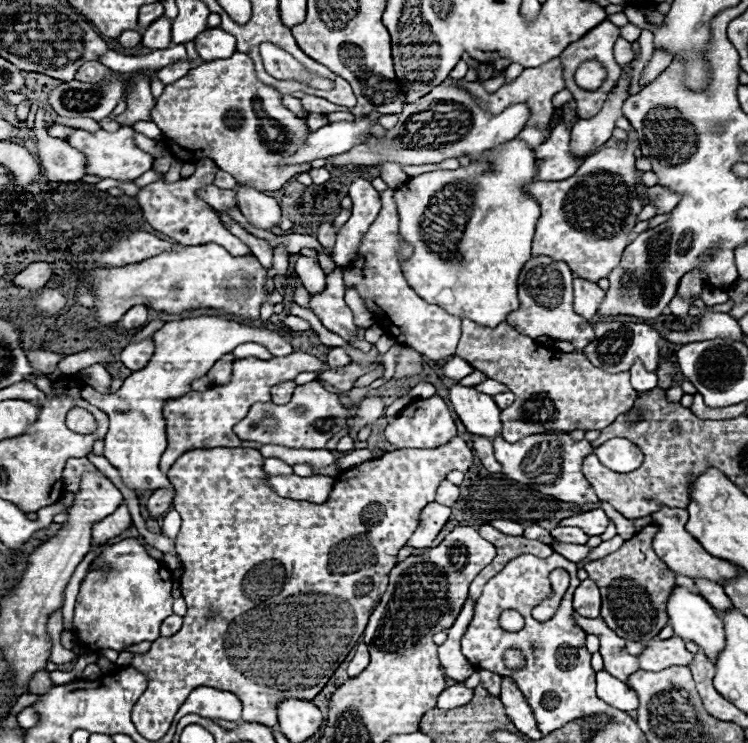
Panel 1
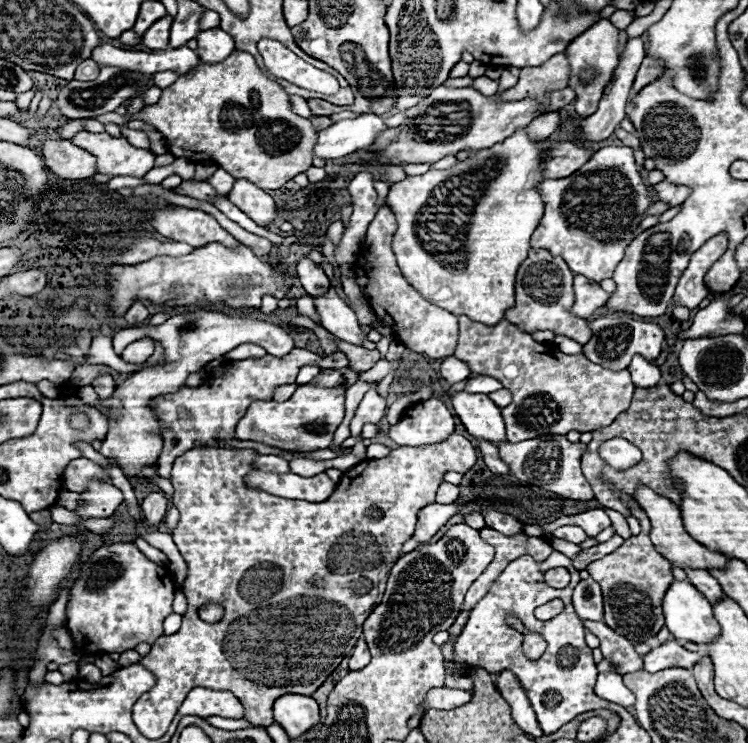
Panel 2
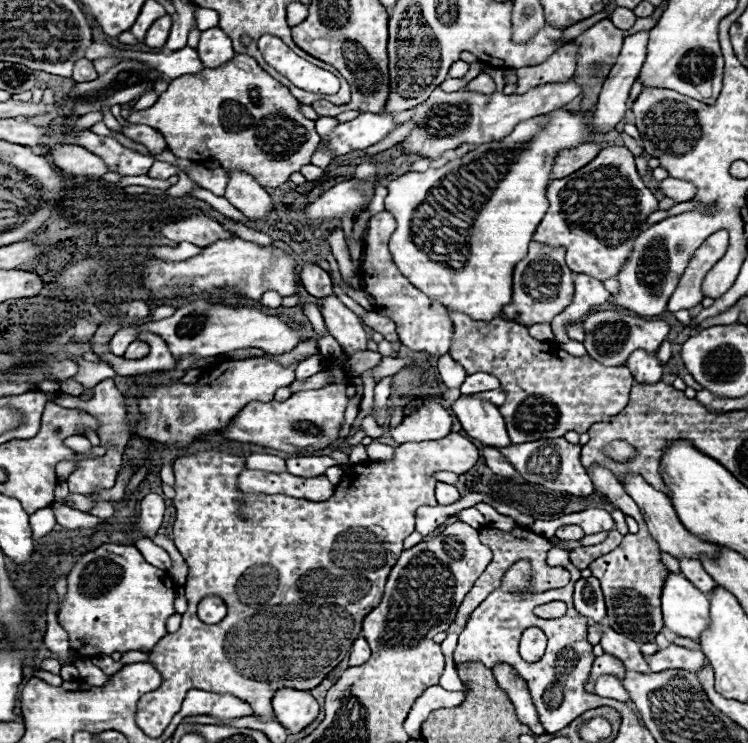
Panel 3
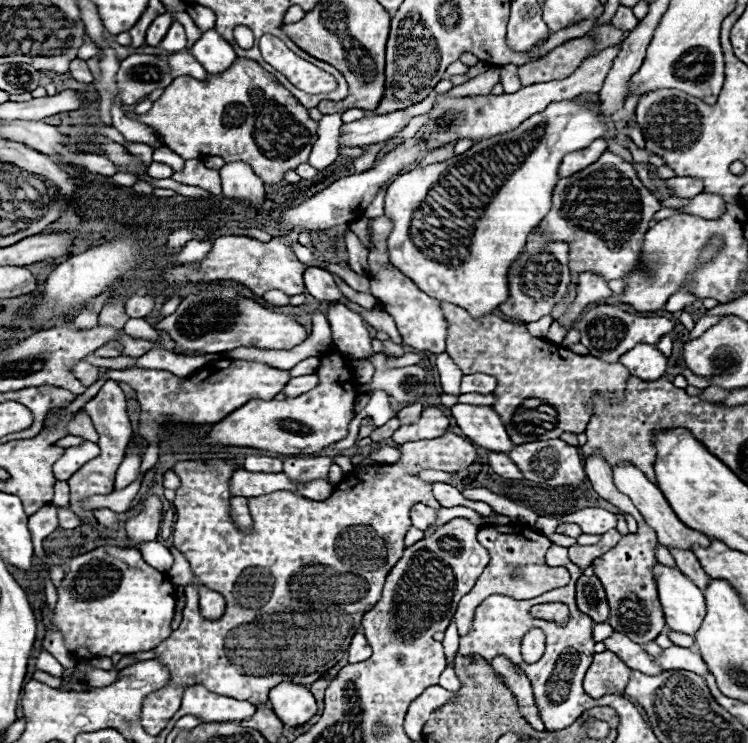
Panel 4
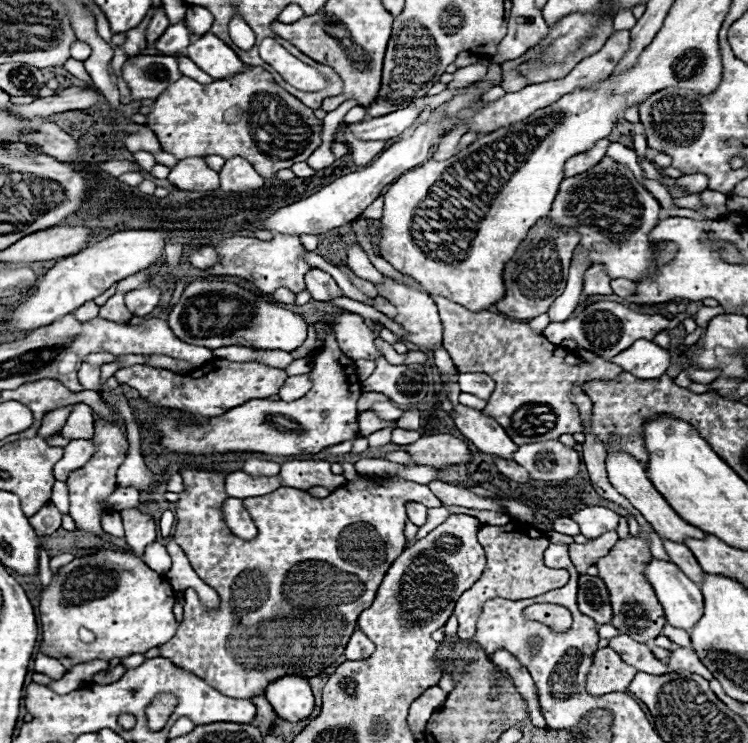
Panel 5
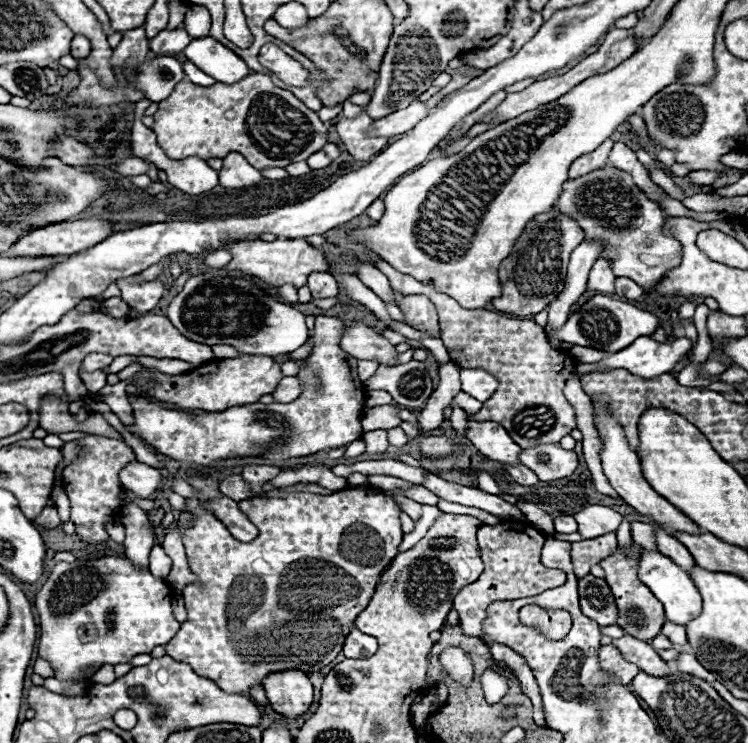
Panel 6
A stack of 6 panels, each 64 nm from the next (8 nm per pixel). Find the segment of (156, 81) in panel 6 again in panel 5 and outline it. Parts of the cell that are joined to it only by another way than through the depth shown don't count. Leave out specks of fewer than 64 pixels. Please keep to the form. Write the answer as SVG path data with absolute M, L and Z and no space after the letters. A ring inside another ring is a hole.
M134 56L122 66L122 78L132 92L132 100L156 100L182 74L174 56Z

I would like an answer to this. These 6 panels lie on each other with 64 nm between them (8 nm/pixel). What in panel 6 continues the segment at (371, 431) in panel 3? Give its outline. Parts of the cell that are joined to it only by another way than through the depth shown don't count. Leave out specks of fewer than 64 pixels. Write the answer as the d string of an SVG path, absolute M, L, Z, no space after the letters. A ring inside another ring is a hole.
M372 430L363 434L364 442L366 442L366 454L382 454L389 447L386 430Z

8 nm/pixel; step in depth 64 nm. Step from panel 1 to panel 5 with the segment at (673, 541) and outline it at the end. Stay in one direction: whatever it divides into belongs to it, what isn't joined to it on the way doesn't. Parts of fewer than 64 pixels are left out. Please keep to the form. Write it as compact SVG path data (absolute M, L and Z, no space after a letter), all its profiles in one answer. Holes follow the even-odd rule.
M620 450L608 452L608 456L606 456L606 472L608 472L608 478L610 478L612 486L614 486L622 496L626 496L636 510L640 510L640 514L650 522L650 526L660 534L660 538L674 540L674 542L684 542L684 538L704 538L704 536L706 536L700 528L688 524L686 520L682 520L682 518L672 510L672 506L664 500L662 494L656 492L656 488L654 488L652 482L648 480L644 466L638 464L638 460L634 460L630 454L620 452Z

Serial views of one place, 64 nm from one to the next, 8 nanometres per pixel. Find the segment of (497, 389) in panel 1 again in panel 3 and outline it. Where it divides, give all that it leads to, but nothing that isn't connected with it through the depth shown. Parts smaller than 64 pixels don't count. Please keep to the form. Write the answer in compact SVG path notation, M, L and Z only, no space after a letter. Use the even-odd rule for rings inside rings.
M478 372L478 374L468 374L464 384L460 386L462 394L476 394L476 392L486 392L486 390L496 390L500 388L500 382L486 372Z

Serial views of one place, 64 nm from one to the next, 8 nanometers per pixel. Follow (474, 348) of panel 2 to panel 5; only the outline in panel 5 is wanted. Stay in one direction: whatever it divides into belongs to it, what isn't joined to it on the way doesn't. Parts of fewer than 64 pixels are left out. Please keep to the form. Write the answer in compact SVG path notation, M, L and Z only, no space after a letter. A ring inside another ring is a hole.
M432 294L432 298L438 306L440 320L444 326L442 346L450 352L460 372L486 372L494 376L496 390L492 392L482 412L486 412L486 416L494 416L494 420L498 420L498 424L506 428L506 432L518 446L558 440L562 434L582 432L580 414L578 408L574 408L574 404L570 402L568 390L574 384L582 386L588 380L610 380L622 372L622 368L608 360L596 358L592 362L586 362L574 352L554 346L542 334L536 334L526 320L510 320L502 314L494 314L488 310L470 312L444 296ZM522 404L546 404L554 408L554 428L544 434L538 434L536 416L514 418Z

